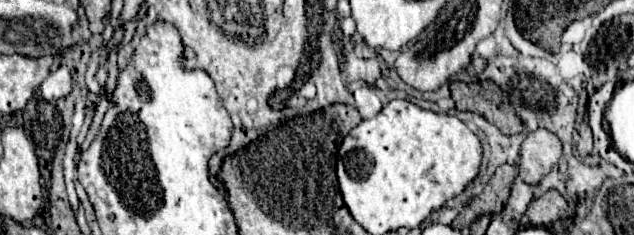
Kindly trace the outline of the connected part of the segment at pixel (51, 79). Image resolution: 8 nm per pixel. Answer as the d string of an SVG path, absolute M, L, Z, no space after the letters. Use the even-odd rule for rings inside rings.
M60 66L56 72L50 72L48 78L42 82L40 92L46 102L56 102L60 98L66 98L72 92L72 74L66 66Z

